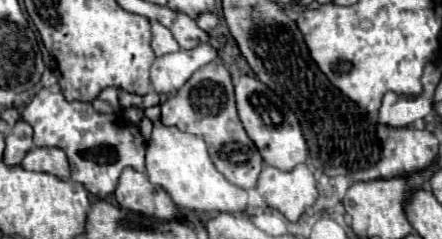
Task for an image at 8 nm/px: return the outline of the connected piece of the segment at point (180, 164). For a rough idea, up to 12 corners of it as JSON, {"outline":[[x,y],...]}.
{"outline":[[162,125],[146,175],[182,209],[242,213],[248,193],[214,167],[202,137]]}

